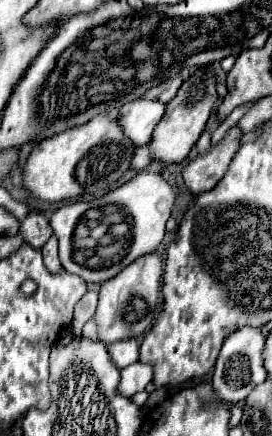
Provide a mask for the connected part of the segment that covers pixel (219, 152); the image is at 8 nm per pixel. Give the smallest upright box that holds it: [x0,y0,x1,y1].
[183,127,243,195]

